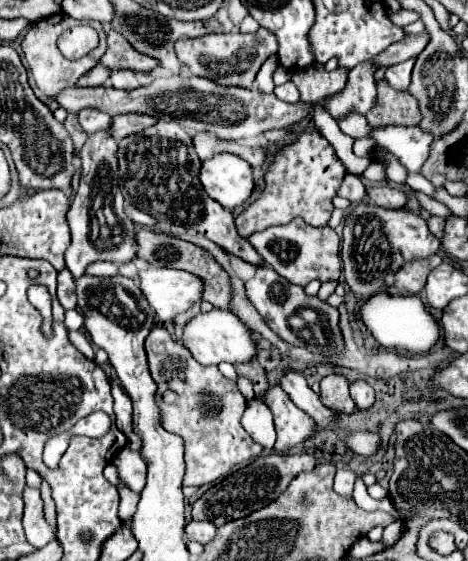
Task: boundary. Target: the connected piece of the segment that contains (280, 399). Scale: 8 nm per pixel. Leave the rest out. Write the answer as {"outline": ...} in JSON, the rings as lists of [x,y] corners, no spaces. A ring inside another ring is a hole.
{"outline":[[[279,384],[269,388],[262,400],[268,405],[273,414],[273,422],[277,434],[275,450],[287,452],[301,442],[313,438],[319,428],[317,424],[301,410],[297,408],[287,392]]]}

